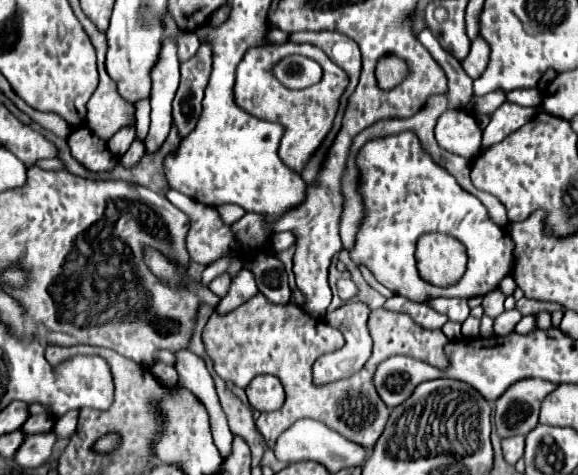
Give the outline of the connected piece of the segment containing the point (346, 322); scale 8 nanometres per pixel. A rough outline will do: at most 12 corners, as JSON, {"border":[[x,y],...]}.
{"border":[[345,302],[327,324],[345,346],[317,358],[317,386],[353,376],[371,356],[369,308]]}

